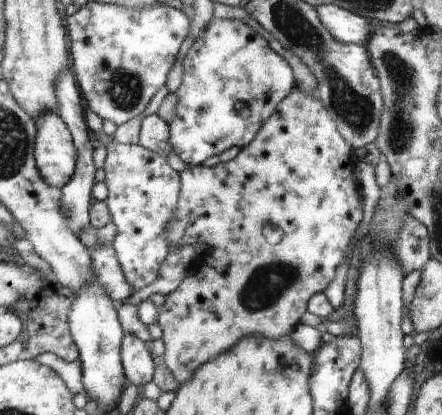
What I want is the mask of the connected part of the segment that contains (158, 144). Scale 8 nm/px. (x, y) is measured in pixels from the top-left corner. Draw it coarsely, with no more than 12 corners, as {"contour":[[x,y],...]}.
{"contour":[[157,114],[142,119],[140,146],[167,158],[173,152],[169,123]]}

